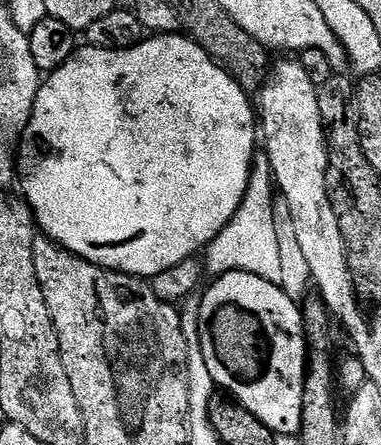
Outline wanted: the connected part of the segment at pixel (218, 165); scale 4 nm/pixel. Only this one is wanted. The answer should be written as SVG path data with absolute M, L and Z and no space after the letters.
M178 32L151 35L137 47L125 51L76 48L75 54L40 84L31 122L19 148L17 177L21 185L23 181L23 193L27 196L24 198L33 210L38 228L75 256L131 277L156 277L161 271L169 271L169 267L177 267L177 263L206 250L229 219L233 219L237 207L241 207L257 152L257 109L252 98L251 101L247 98L250 97L248 90L229 76L190 36L179 36Z

